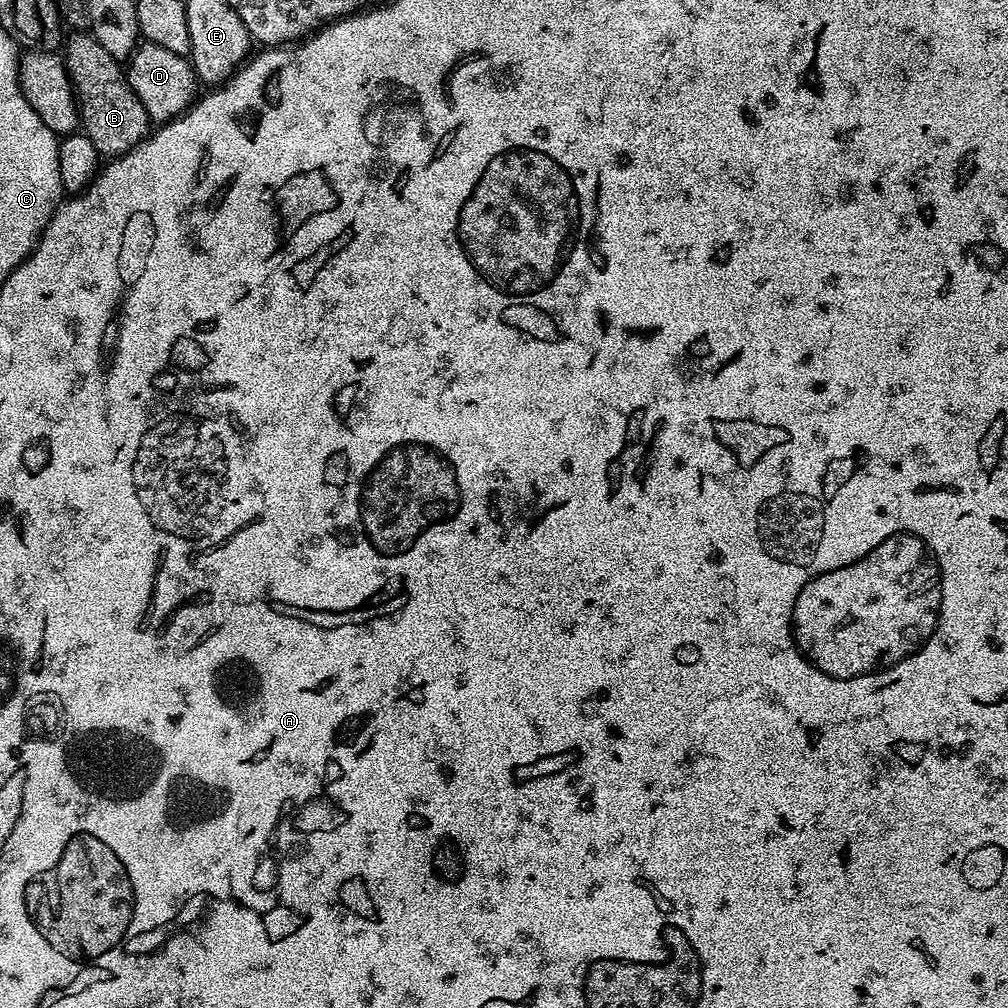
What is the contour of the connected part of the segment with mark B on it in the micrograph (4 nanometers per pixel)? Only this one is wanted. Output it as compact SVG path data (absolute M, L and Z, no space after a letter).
M84 30L72 34L69 40L67 37L62 48L62 59L68 77L72 79L74 85L74 95L80 110L79 127L84 135L90 138L94 150L98 150L101 157L115 158L124 156L134 146L141 144L145 136L149 135L150 121L142 102L138 102L138 94L134 94L134 90L130 86L121 61L116 60L110 54L106 54L106 50L102 50L102 46L98 46L95 38Z

